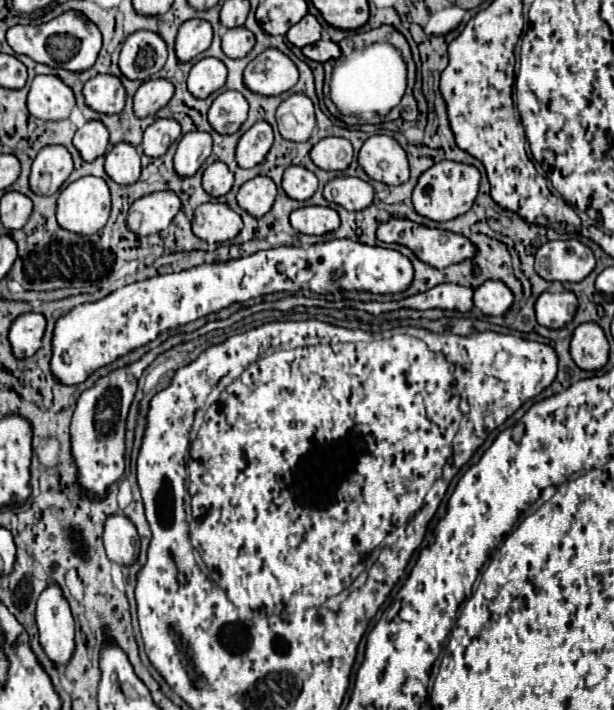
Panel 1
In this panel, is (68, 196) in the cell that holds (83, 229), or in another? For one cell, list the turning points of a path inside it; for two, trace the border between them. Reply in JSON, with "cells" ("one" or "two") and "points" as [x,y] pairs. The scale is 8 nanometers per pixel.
{"cells":"one","points":[[81,209]]}

